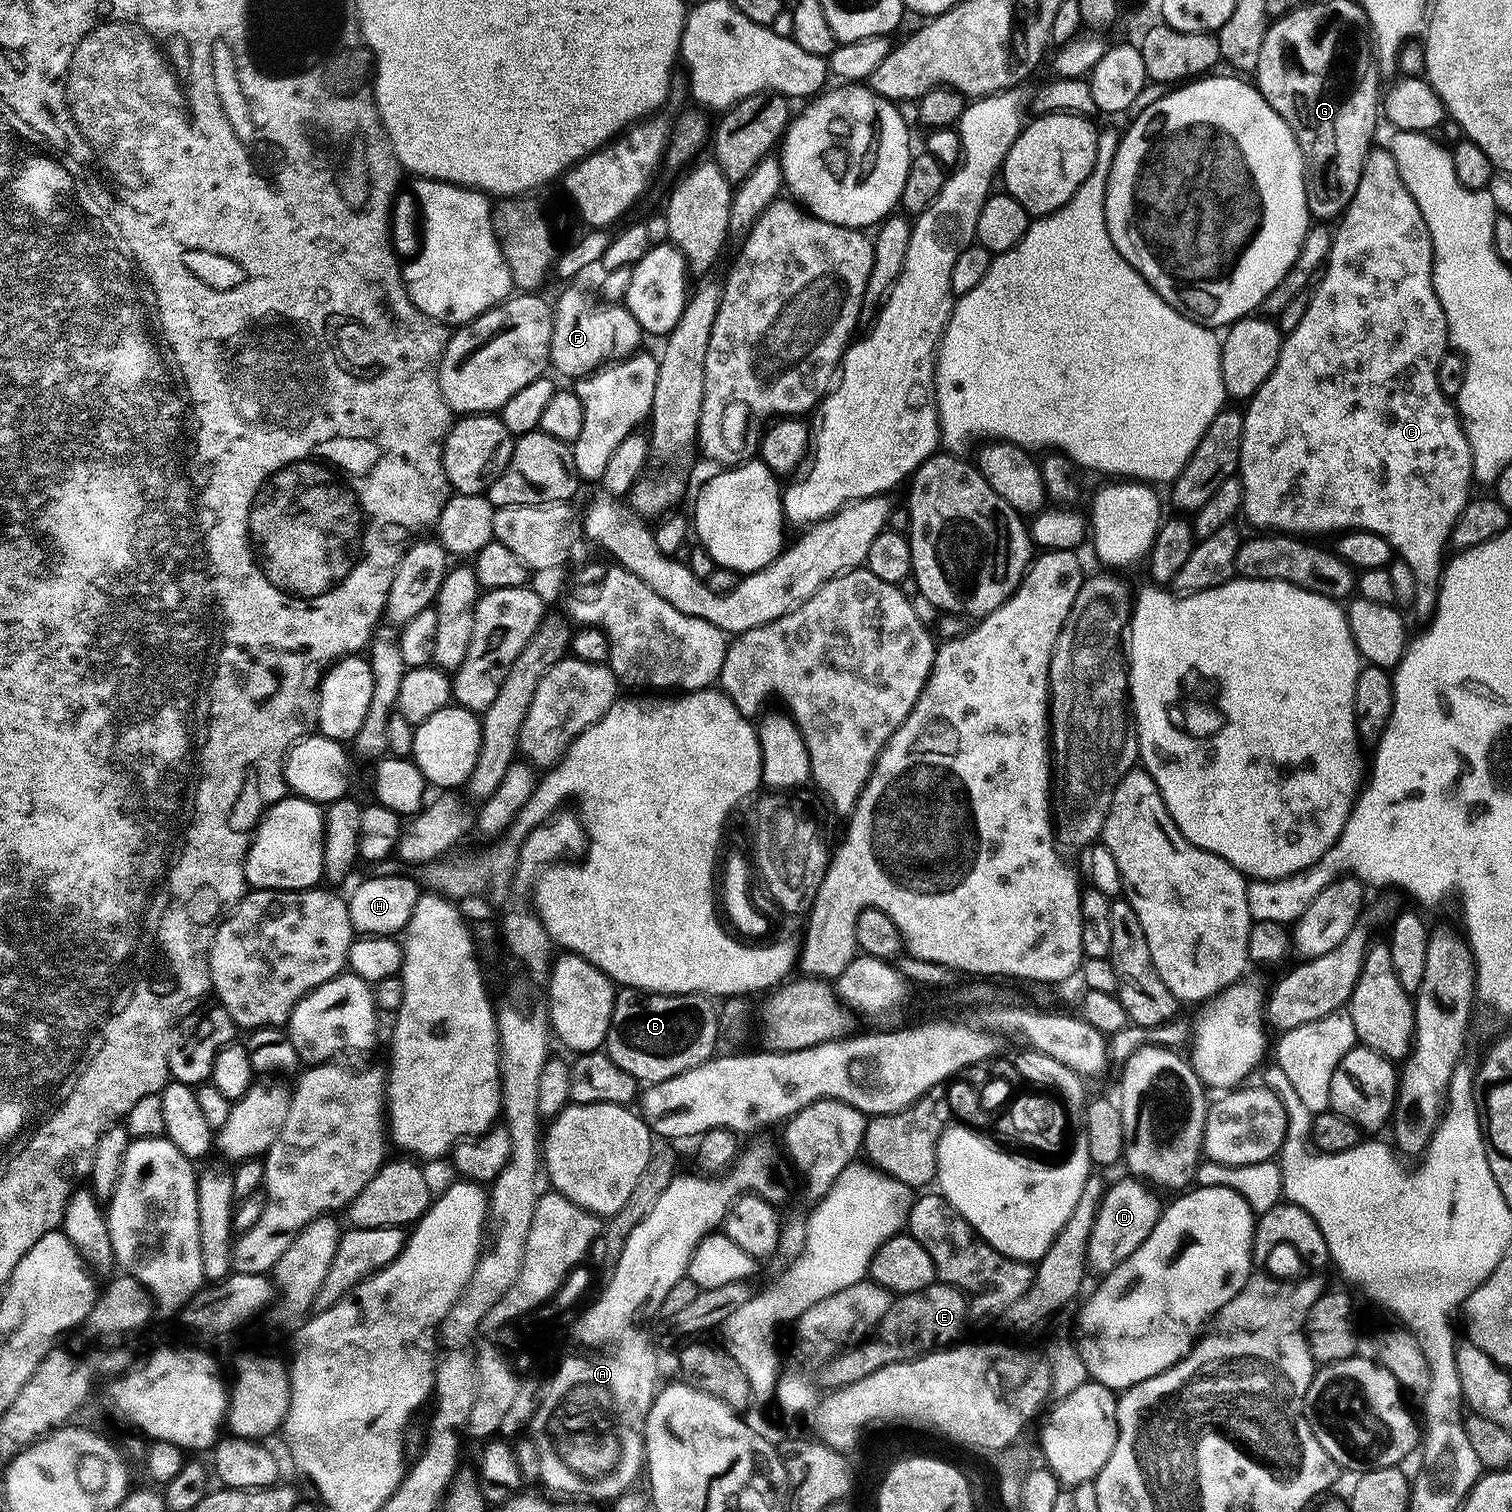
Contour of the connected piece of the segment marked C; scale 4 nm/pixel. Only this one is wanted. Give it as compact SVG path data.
M1373 150L1370 153L1364 164L1362 182L1358 182L1358 194L1338 227L1334 232L1332 253L1328 256L1328 263L1319 281L1320 289L1318 284L1312 292L1312 301L1306 310L1306 318L1302 318L1302 326L1287 333L1274 374L1270 374L1262 390L1258 390L1258 394L1251 398L1247 405L1249 408L1244 412L1242 462L1238 473L1244 487L1242 512L1245 517L1248 515L1249 522L1256 530L1264 534L1320 538L1316 536L1335 537L1345 532L1373 532L1386 538L1393 553L1403 564L1410 566L1410 570L1414 570L1414 579L1420 576L1419 580L1424 580L1424 612L1428 612L1428 608L1434 608L1432 600L1438 602L1440 597L1440 582L1446 567L1444 551L1449 551L1454 526L1458 518L1462 518L1462 510L1466 510L1473 495L1474 469L1472 447L1464 433L1457 405L1446 394L1442 394L1438 386L1438 366L1442 358L1449 355L1450 345L1446 314L1434 286L1434 242L1430 238L1430 226L1426 226L1426 218L1422 218L1422 210L1418 210L1414 194L1406 190L1406 182L1402 182L1402 174L1398 174L1398 162L1394 162L1391 151Z

